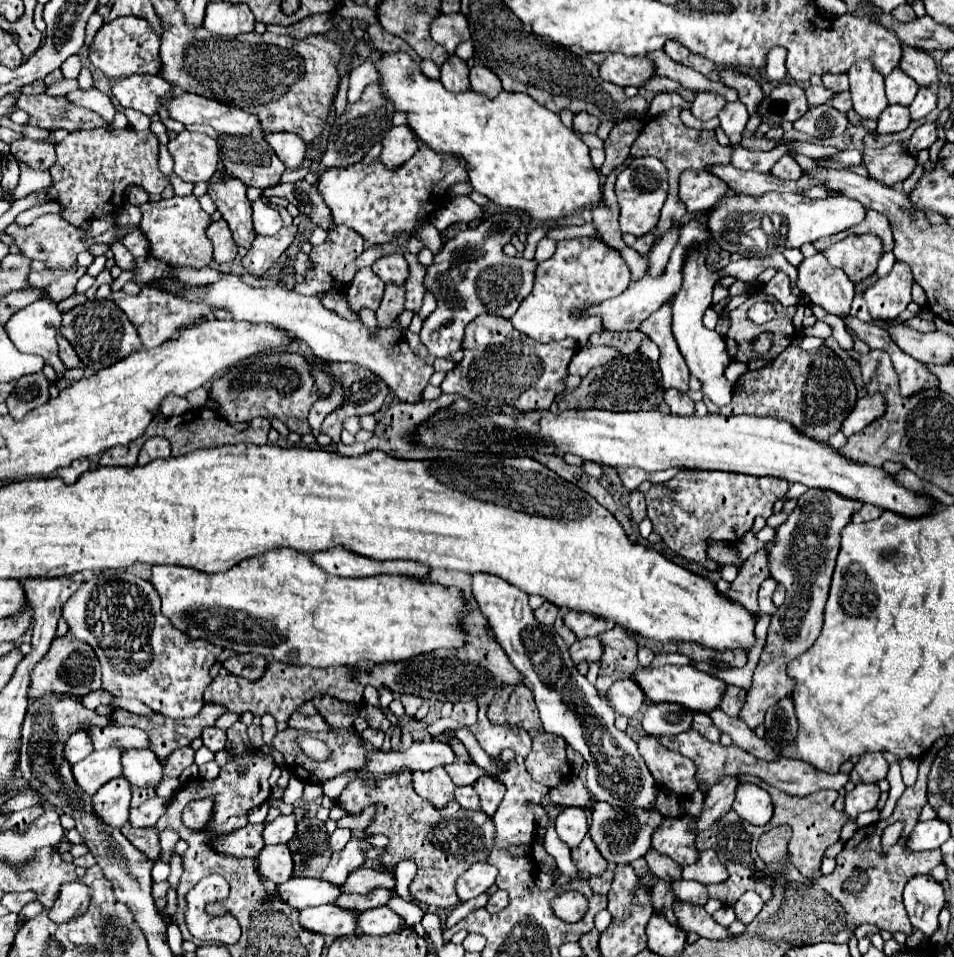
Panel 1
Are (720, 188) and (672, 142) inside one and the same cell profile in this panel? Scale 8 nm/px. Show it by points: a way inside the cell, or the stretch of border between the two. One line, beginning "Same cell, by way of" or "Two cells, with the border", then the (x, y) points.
Two cells, with the border (688, 216), (686, 206), (682, 203), (682, 201), (680, 201), (680, 196), (678, 195), (680, 175), (686, 169), (707, 170)

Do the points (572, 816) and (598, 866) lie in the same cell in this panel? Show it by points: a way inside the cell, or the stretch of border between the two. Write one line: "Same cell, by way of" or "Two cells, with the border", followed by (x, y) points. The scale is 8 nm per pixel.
Two cells, with the border (571, 850), (575, 849), (584, 840), (584, 837), (587, 834), (589, 834)

